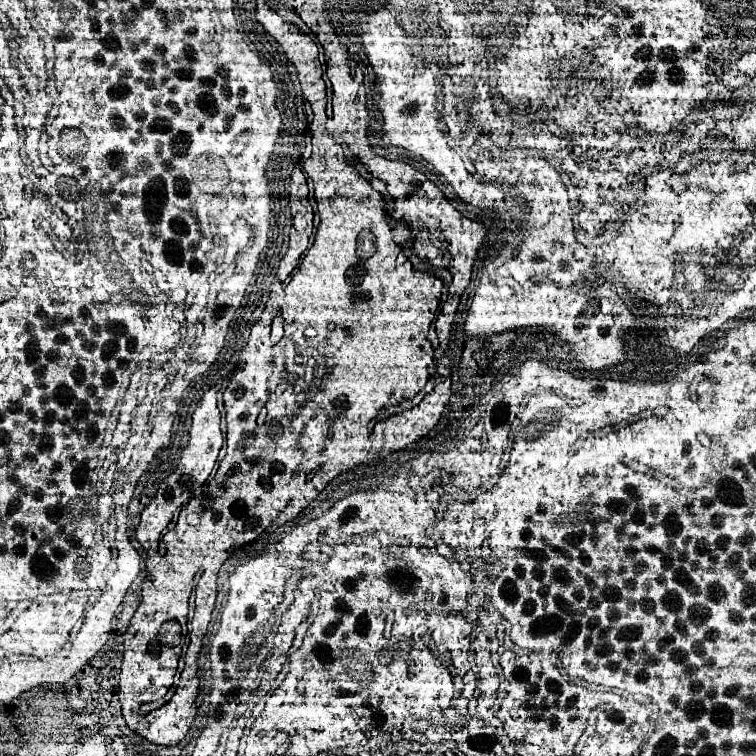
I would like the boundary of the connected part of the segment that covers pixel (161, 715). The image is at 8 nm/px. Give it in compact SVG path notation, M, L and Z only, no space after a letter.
M182 684L180 688L176 688L176 694L172 696L172 700L166 702L162 708L146 716L140 716L138 712L124 714L124 720L128 728L140 734L144 740L160 746L176 746L186 738L194 722L196 696L198 696L196 686Z

